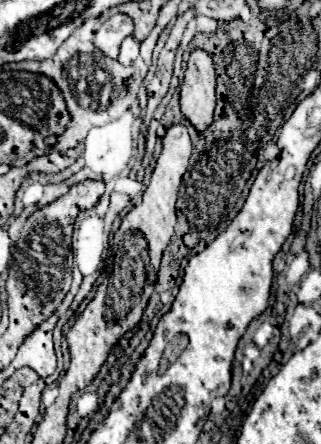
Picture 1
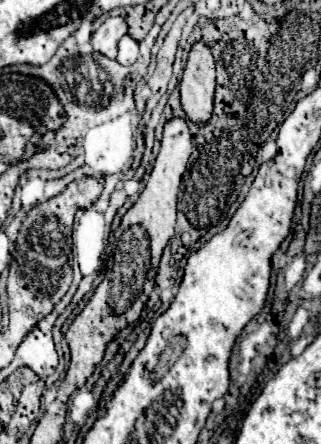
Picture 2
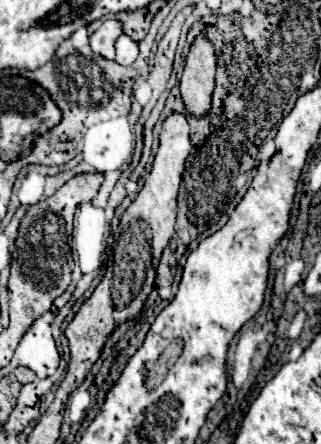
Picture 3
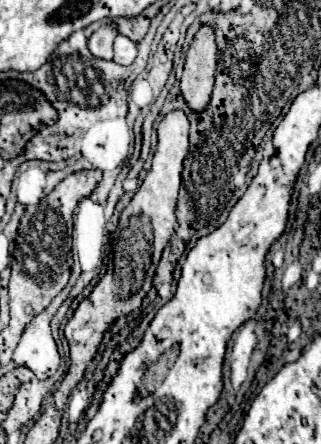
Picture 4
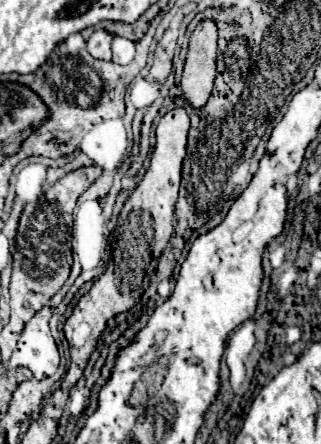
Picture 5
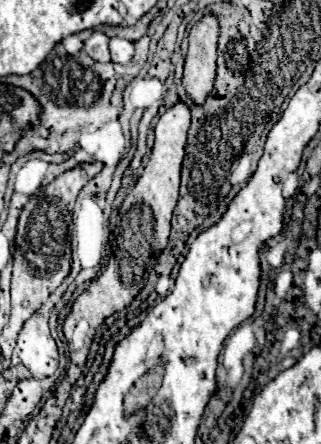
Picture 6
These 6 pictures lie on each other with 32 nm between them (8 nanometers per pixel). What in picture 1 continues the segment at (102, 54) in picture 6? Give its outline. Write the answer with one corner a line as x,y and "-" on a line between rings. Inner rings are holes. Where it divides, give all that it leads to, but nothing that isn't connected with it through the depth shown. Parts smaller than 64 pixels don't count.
116,14
108,18
94,34
94,46
108,58
116,58
120,42
124,40
124,36
130,34
132,34
132,20
126,14

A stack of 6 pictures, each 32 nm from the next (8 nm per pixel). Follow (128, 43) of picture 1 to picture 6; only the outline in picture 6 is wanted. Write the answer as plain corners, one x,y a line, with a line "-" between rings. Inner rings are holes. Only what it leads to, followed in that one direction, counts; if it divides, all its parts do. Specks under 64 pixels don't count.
112,38
110,40
110,54
112,54
112,62
126,64
134,56
134,44
128,40
122,40
122,38

